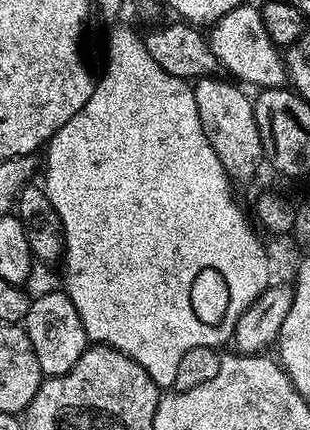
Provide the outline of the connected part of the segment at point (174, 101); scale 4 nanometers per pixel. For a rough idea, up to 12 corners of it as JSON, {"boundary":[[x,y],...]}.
{"boundary":[[129,25],[43,188],[90,342],[165,391],[269,288]]}

